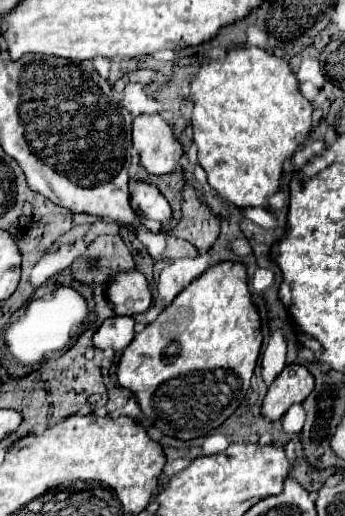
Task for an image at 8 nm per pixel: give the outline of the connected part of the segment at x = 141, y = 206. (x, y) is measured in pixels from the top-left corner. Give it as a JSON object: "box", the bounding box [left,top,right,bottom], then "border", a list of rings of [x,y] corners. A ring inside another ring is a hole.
{"box":[131,182,171,224],"border":[[[137,182],[135,192],[131,196],[131,206],[135,212],[139,212],[143,218],[157,220],[161,224],[169,224],[171,220],[171,206],[165,200],[165,196],[147,182]]]}

